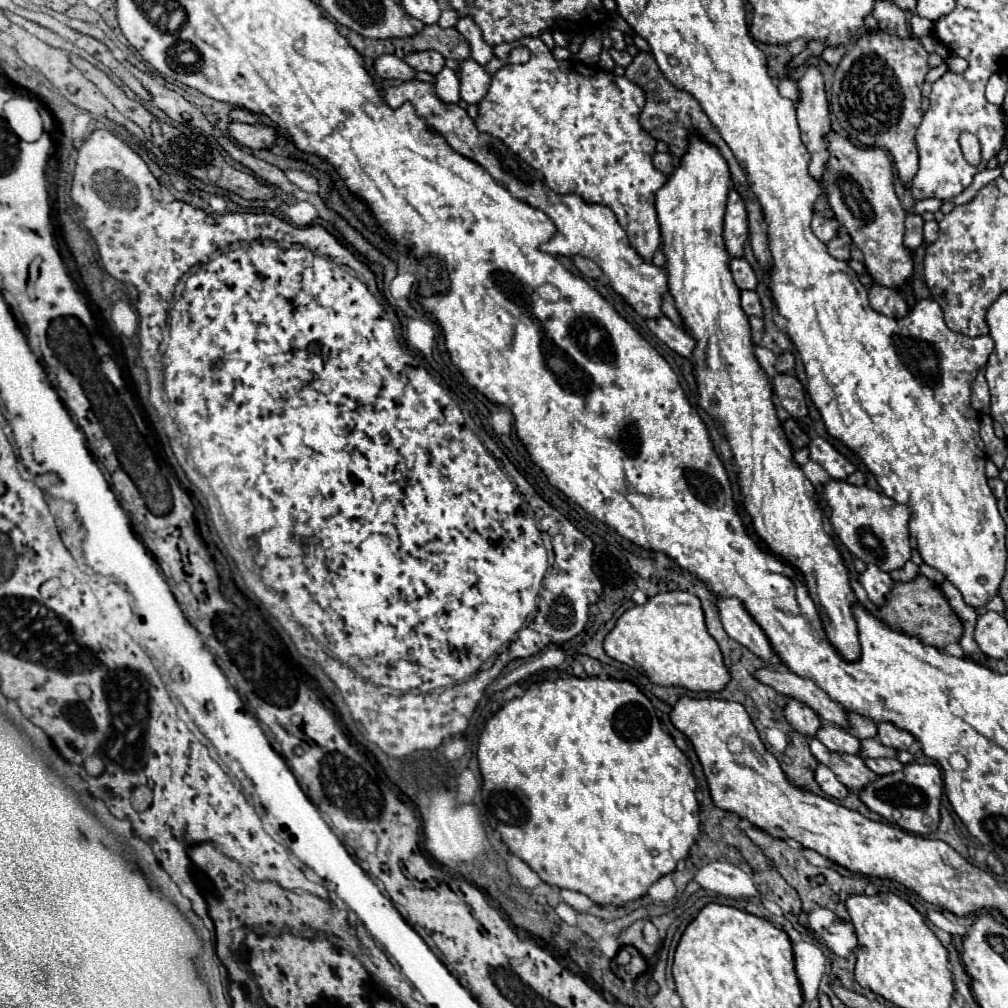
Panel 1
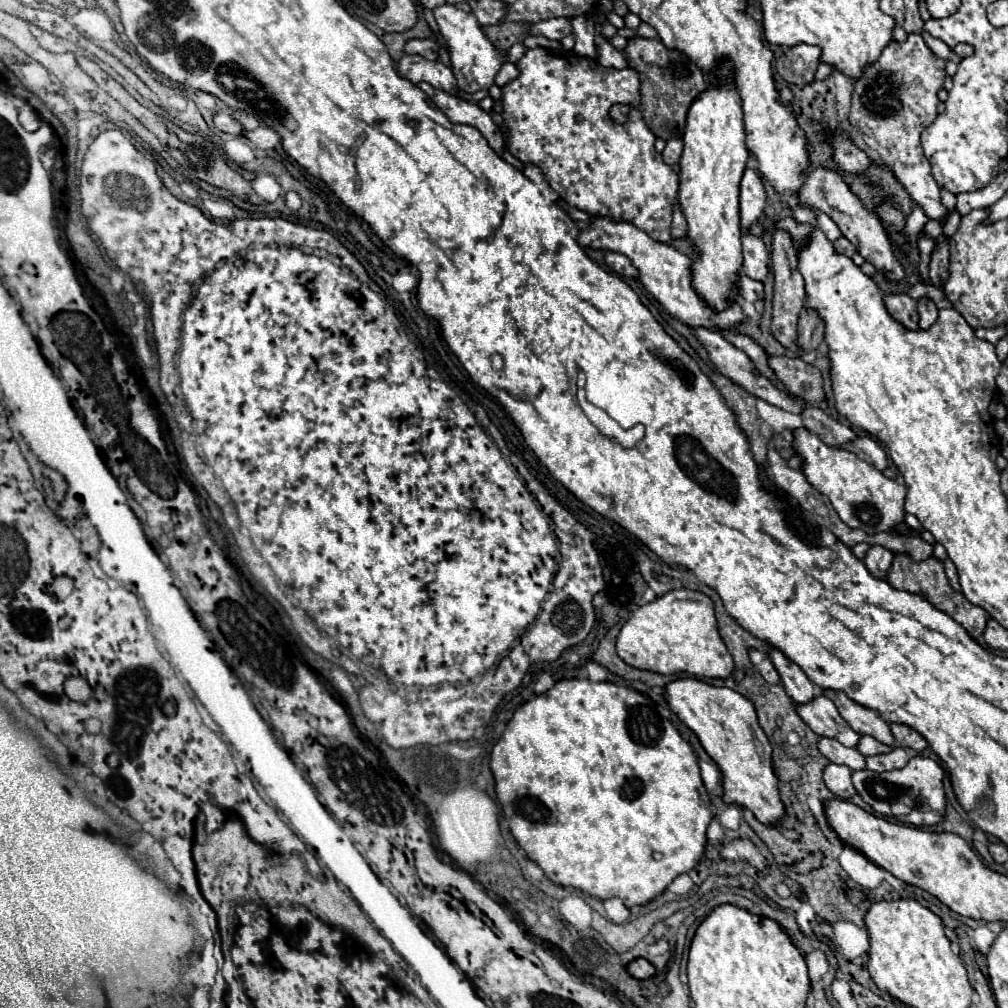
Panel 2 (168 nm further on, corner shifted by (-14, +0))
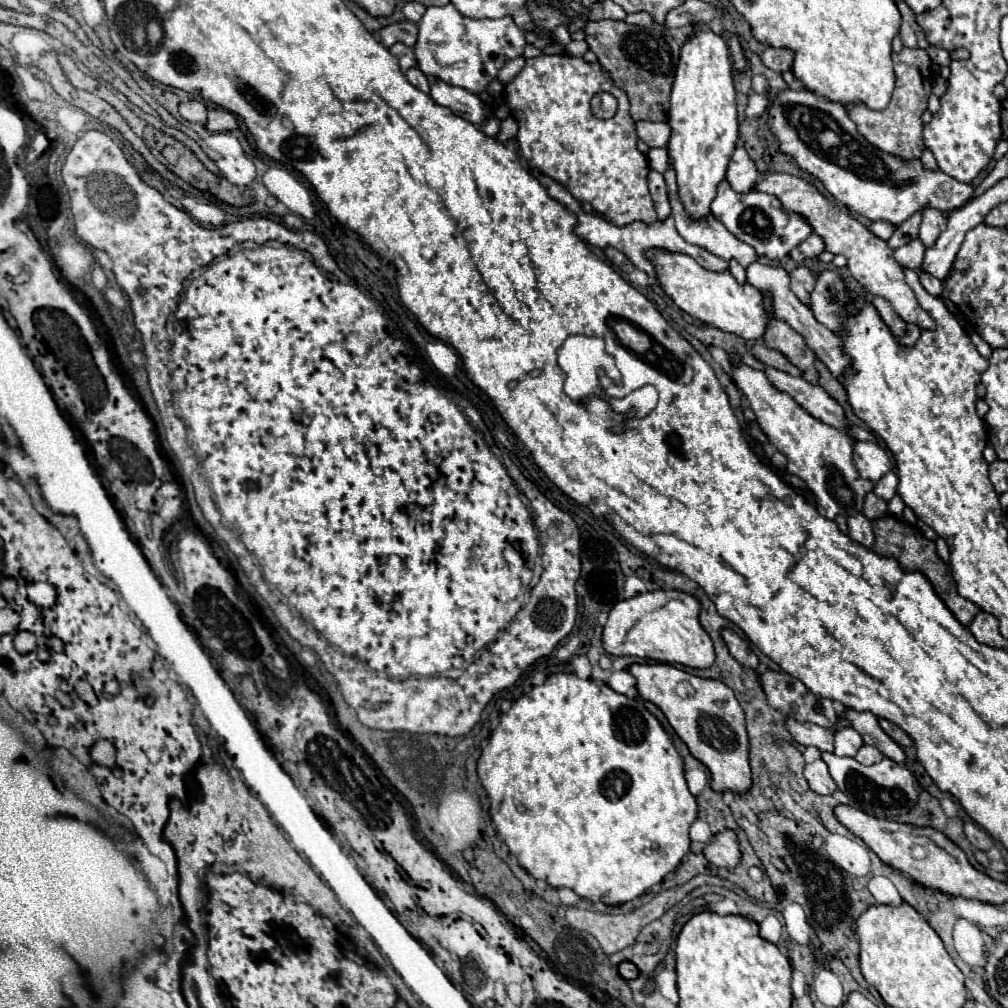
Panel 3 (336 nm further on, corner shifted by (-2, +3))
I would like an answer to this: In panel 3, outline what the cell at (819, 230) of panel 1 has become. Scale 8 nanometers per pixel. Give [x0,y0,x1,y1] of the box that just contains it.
[710,180,812,258]

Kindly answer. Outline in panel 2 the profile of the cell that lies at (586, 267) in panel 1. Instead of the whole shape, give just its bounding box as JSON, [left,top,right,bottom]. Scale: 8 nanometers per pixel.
[606,251,638,277]

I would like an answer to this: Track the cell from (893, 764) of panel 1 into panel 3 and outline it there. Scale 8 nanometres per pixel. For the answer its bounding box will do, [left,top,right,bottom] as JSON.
[856,744,884,766]

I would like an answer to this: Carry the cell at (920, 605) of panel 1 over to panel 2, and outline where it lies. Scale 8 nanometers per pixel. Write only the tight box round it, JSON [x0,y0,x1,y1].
[888,553,990,641]

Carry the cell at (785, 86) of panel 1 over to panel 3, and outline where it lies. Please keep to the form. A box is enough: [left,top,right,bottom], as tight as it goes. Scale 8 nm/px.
[746,92,768,118]

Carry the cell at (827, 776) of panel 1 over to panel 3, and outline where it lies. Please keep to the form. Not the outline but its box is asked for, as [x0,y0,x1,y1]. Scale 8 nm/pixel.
[804,760,838,794]

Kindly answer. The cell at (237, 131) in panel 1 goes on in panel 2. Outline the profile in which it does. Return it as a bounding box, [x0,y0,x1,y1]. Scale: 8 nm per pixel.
[214,111,244,135]

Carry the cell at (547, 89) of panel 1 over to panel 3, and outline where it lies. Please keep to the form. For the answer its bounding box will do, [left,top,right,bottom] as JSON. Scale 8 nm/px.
[504,54,658,226]

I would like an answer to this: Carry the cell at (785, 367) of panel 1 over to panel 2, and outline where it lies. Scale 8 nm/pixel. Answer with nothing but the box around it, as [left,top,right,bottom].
[798,307,824,351]

